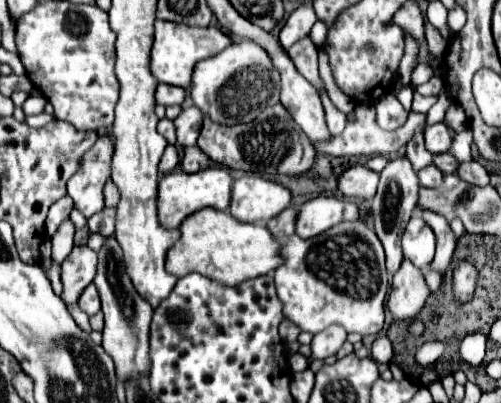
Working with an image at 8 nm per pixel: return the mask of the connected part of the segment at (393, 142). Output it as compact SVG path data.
M358 103L358 106L354 108L354 122L346 126L346 130L340 134L340 136L334 136L330 138L328 142L322 142L322 144L316 144L316 150L324 152L324 154L330 154L330 156L376 156L376 154L392 154L392 152L398 152L400 148L404 148L414 132L418 132L418 128L426 128L426 114L416 114L416 112L410 112L408 120L404 126L396 128L394 132L386 132L382 128L378 128L375 120L375 108L373 104Z

